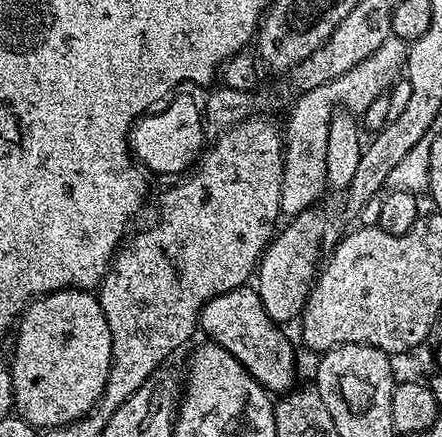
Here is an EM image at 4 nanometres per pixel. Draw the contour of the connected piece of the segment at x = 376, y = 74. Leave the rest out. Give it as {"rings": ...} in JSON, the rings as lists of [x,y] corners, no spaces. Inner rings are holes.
{"rings":[[[390,37],[367,59],[343,73],[339,78],[324,83],[319,93],[309,92],[297,97],[289,113],[289,121],[285,124],[284,175],[282,192],[280,193],[280,209],[284,216],[292,217],[314,206],[320,199],[321,187],[324,188],[325,150],[327,129],[330,117],[338,107],[354,113],[363,113],[377,96],[386,94],[389,87],[400,78],[404,70],[408,44],[406,40]]]}

